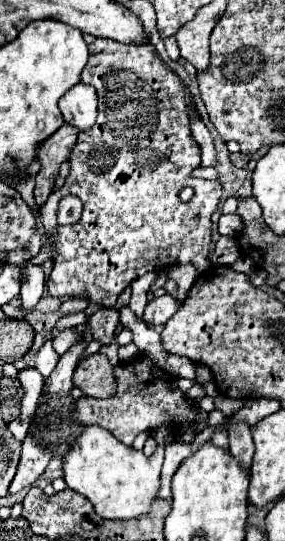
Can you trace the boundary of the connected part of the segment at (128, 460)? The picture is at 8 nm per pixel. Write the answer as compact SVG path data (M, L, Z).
M100 426L84 428L72 450L64 456L64 480L68 488L88 498L94 506L94 512L108 520L130 520L148 514L160 490L164 447L175 440L175 435L166 432L166 428L160 428L154 433L158 450L152 456L144 456L132 446L124 446Z

